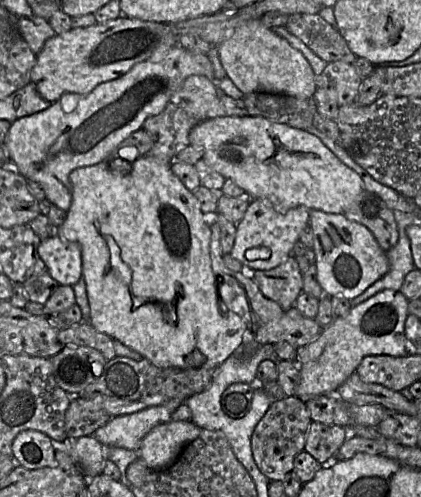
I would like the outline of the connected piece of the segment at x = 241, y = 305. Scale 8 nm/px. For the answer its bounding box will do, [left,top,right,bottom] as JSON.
[210,224,323,348]

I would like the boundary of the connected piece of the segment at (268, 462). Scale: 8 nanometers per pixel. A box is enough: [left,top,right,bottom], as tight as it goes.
[251,396,311,481]

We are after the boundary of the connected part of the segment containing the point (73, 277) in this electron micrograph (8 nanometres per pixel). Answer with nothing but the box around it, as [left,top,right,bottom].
[38,234,82,286]

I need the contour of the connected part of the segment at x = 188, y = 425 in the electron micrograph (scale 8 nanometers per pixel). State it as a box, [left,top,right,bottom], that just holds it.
[139,421,201,470]

